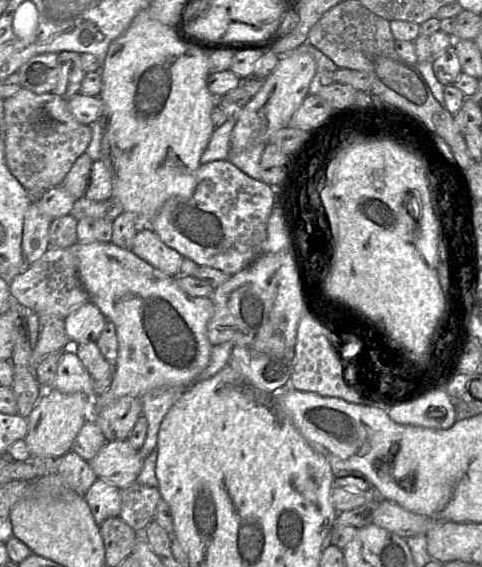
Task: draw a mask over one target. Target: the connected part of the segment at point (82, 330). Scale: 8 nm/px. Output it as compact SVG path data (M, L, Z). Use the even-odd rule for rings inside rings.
M87 303L65 319L65 331L71 345L95 342L101 335L107 318L93 303Z

